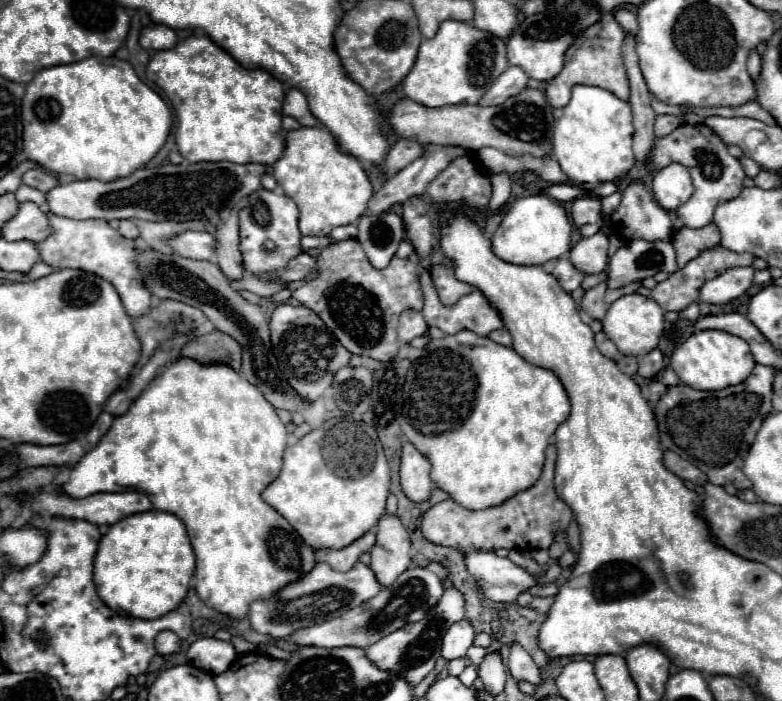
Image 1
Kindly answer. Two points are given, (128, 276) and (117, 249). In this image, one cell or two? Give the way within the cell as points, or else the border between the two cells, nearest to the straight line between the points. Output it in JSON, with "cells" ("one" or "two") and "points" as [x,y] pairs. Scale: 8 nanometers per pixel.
{"cells":"one","points":[[124,263]]}

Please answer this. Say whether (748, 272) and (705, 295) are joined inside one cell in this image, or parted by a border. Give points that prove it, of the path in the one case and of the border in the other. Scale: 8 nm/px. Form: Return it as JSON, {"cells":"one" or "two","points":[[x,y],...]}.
{"cells":"one","points":[[737,289]]}

